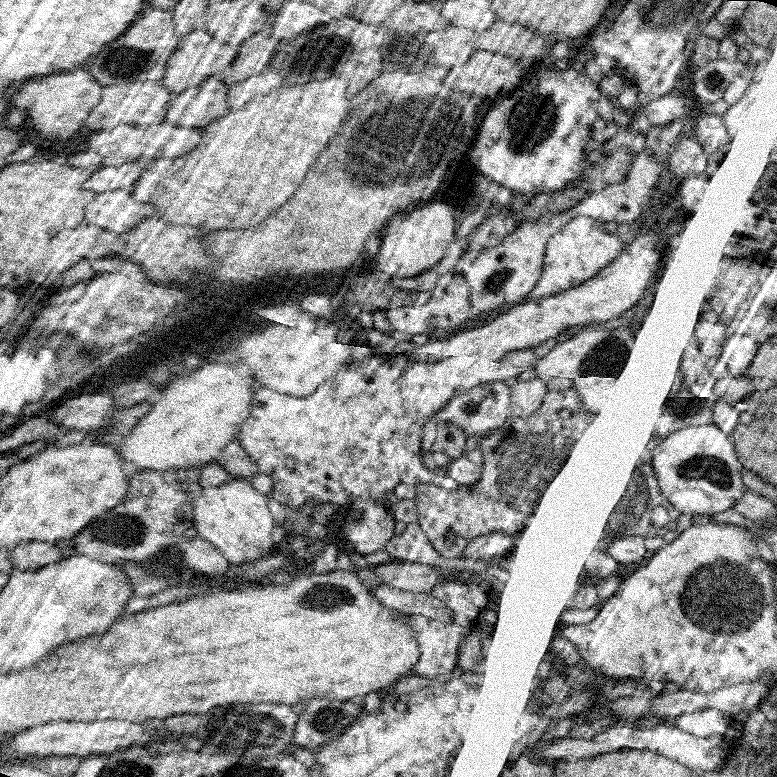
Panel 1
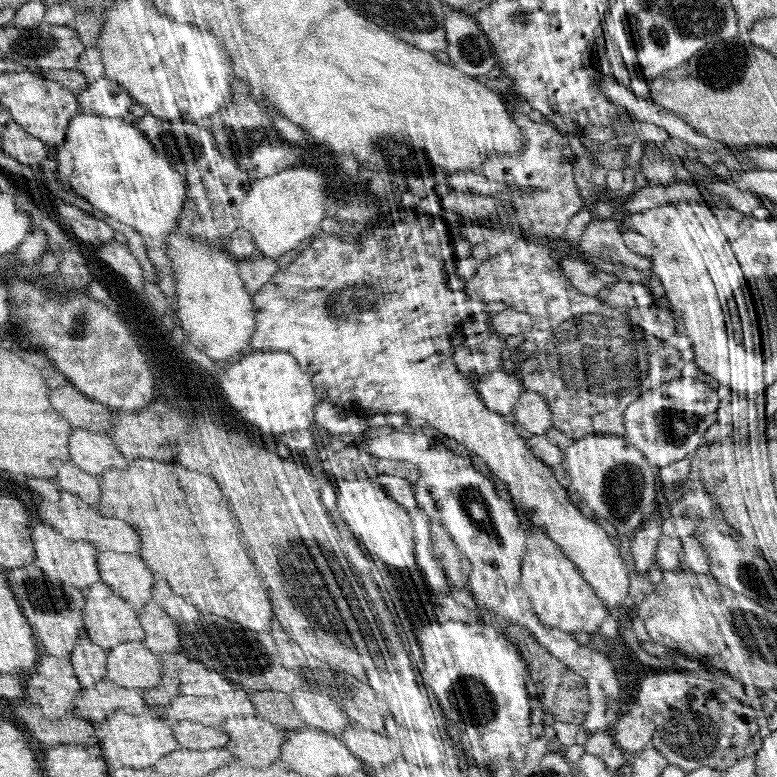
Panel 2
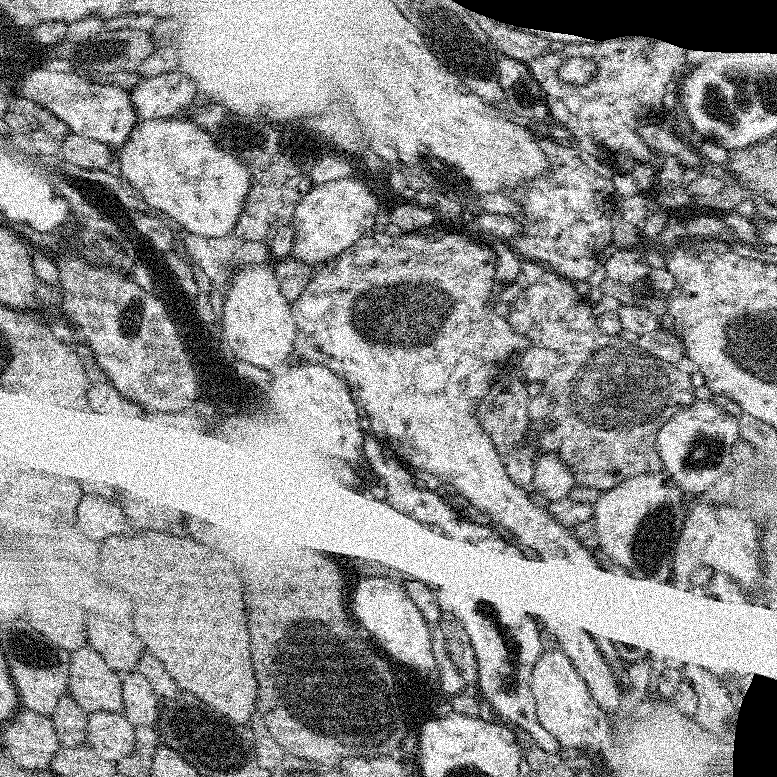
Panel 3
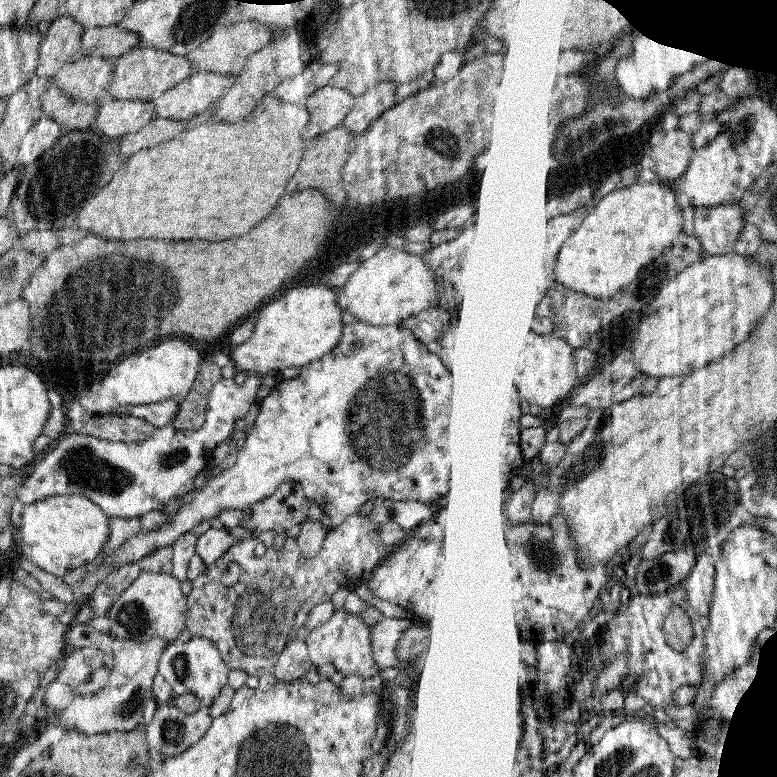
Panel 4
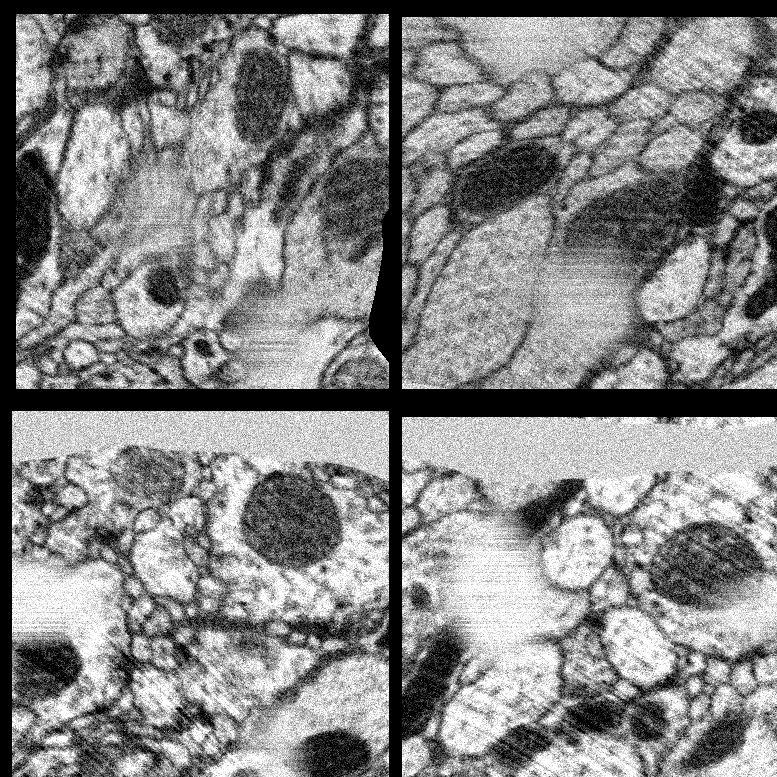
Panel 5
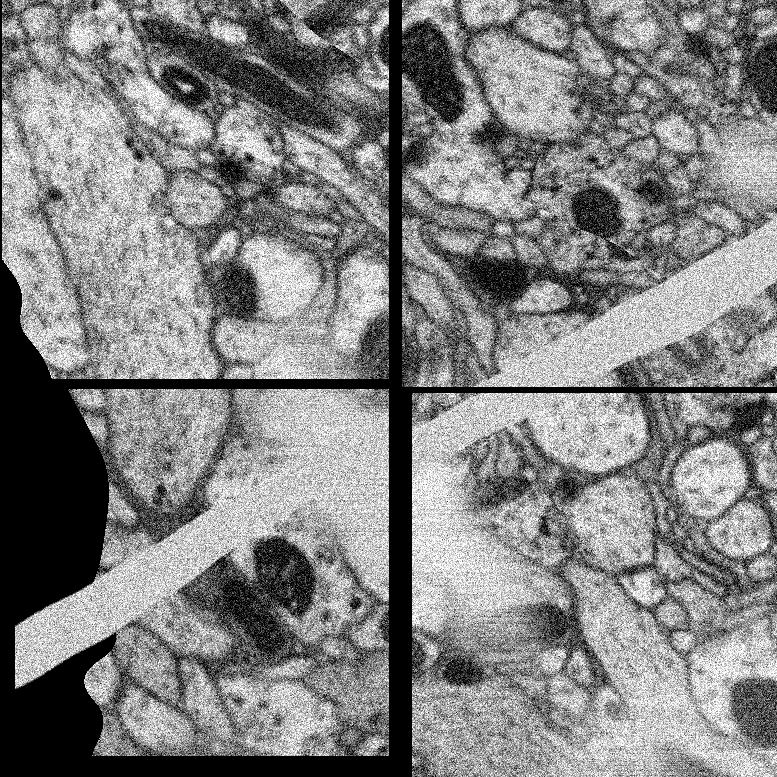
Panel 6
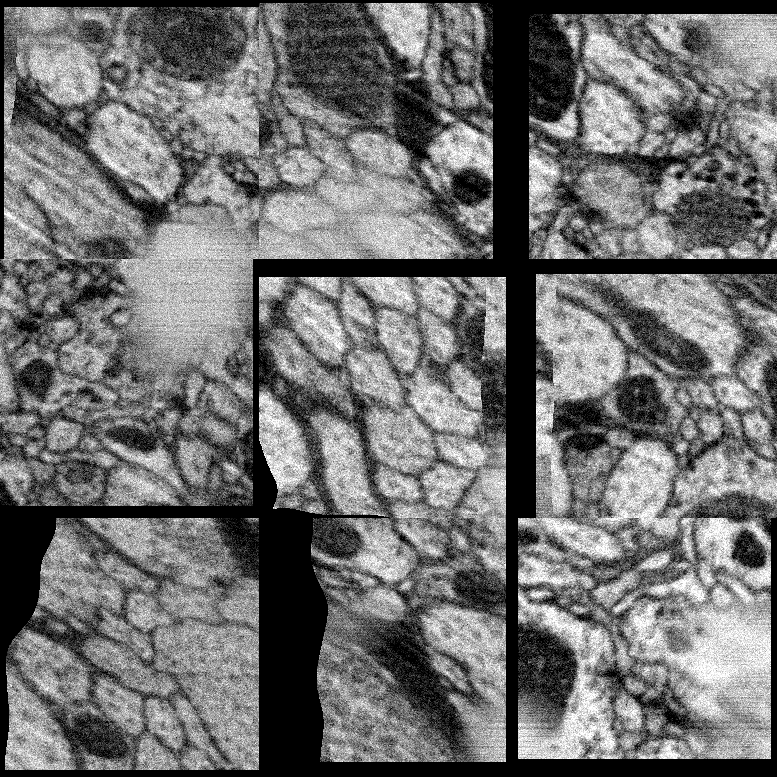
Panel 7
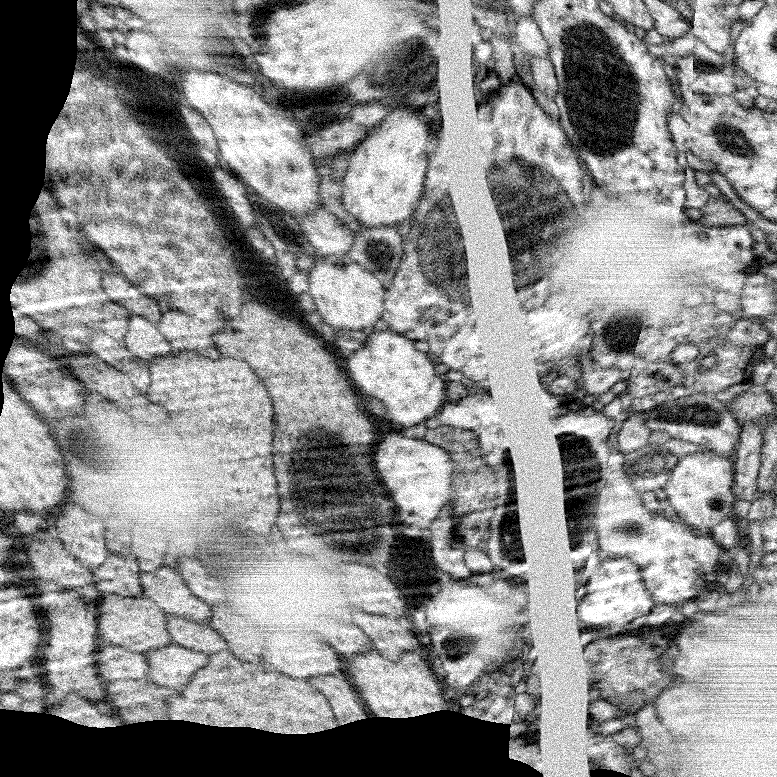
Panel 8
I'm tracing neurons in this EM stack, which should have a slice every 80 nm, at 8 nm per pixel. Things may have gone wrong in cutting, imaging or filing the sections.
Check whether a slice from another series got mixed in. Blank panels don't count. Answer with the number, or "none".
6

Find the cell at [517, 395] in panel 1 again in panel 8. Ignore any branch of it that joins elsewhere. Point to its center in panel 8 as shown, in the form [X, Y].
[631, 435]

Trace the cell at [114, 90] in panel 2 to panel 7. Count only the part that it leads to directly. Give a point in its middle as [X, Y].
[432, 544]

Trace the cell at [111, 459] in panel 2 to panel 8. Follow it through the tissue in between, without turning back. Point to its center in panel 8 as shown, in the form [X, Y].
[143, 340]

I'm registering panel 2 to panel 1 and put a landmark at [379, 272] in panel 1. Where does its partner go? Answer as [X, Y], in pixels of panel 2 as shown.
[345, 481]

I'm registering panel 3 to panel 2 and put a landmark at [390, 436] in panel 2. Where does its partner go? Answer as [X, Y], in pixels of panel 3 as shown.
[420, 497]

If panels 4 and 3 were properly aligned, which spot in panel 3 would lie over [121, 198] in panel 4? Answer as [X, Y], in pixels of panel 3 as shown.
[210, 677]

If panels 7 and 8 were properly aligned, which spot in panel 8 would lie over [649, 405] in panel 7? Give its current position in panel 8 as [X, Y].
[407, 66]

